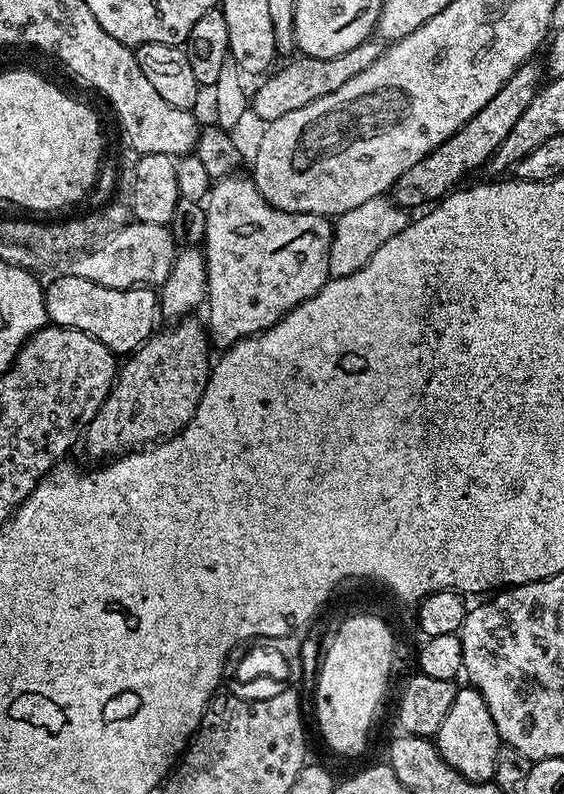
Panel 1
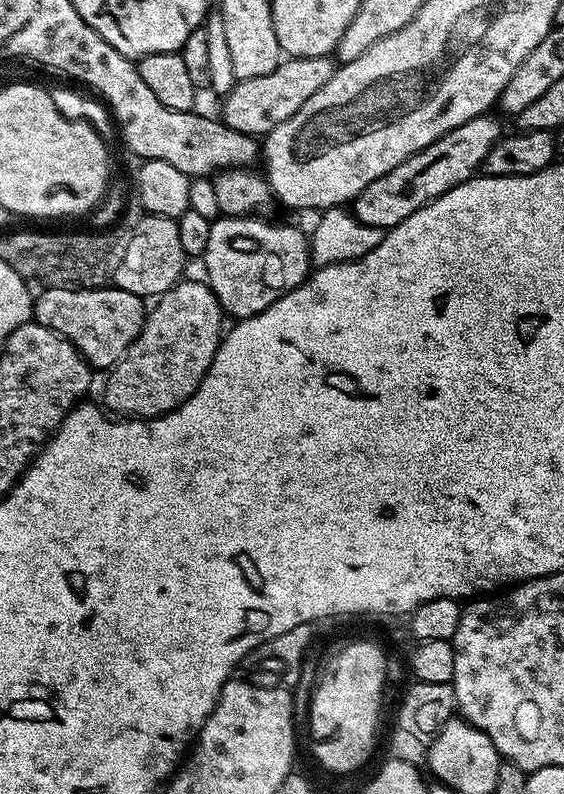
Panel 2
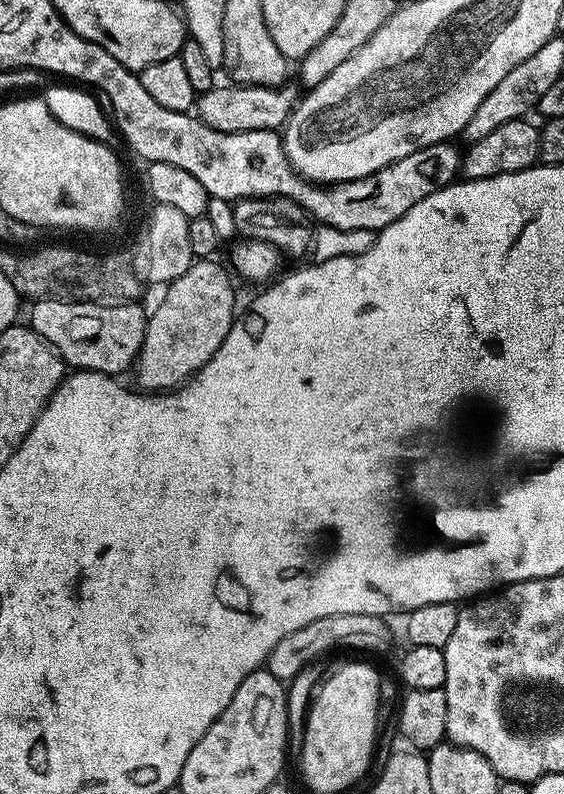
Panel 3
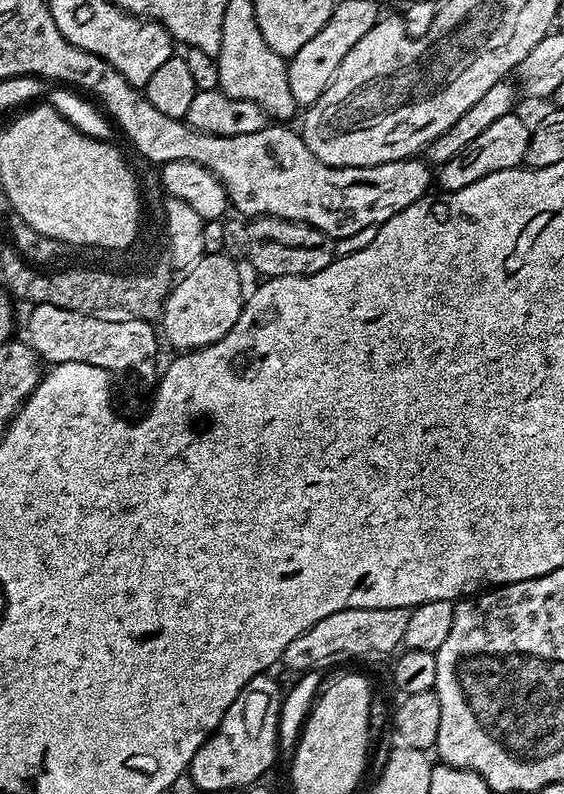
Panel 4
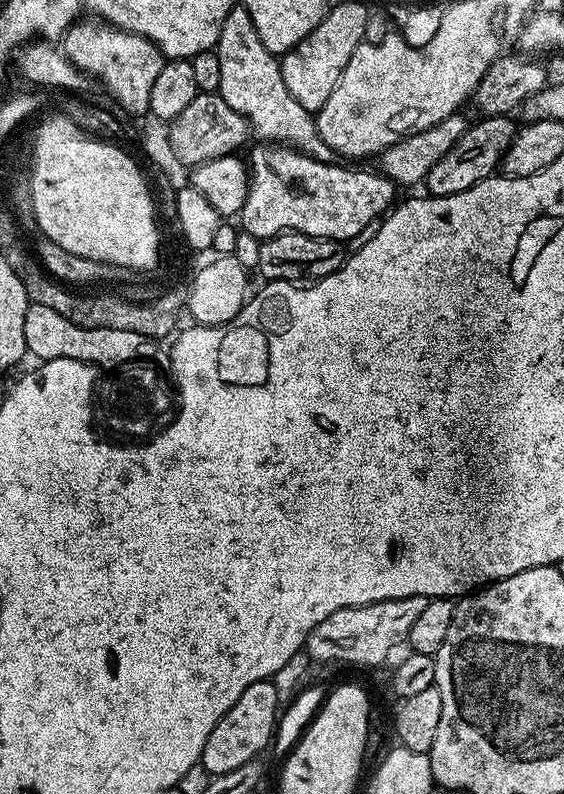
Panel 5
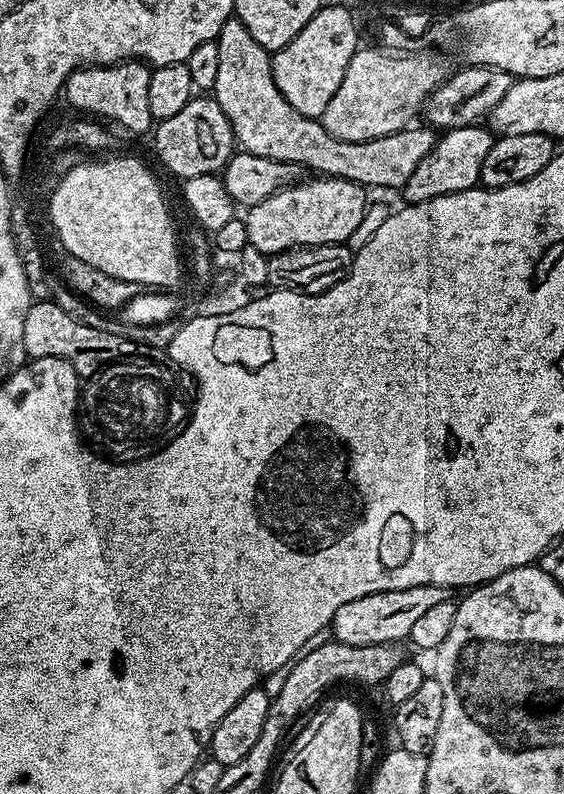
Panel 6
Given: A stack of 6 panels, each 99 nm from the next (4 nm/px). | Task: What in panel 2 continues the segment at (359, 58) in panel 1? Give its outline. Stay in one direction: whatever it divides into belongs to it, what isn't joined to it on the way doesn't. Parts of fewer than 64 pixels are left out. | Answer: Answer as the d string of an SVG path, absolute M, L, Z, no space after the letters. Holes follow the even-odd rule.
M331 55L284 58L273 72L262 74L262 78L237 80L236 85L222 98L224 104L222 122L230 130L238 130L247 136L267 137L268 133L282 126L286 118L298 114L298 110L306 106L306 101L314 94L318 94L318 90L322 90L326 82L330 82L337 67L337 61Z

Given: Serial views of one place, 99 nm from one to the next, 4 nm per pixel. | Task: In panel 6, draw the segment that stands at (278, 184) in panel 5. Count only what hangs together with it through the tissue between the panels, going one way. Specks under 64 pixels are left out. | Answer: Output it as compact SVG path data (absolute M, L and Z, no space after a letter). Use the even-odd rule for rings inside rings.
M333 176L308 179L312 180L301 179L258 202L258 206L247 209L243 221L251 247L269 257L292 248L348 243L350 234L357 229L367 212L369 193L359 184Z

